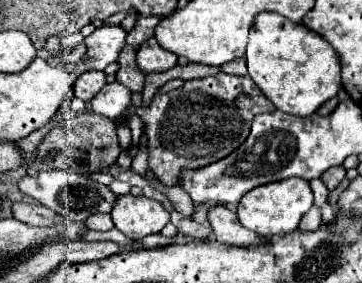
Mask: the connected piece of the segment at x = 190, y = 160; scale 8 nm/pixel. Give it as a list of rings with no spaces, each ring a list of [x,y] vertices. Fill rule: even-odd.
[[[218,73],[214,77],[186,81],[184,87],[154,95],[150,107],[138,107],[136,113],[144,123],[144,133],[148,137],[148,167],[164,185],[178,185],[180,169],[204,167],[230,155],[240,147],[248,133],[254,115],[274,111],[274,105],[262,95],[262,91],[246,77],[234,77],[228,73]],[[238,95],[252,97],[252,109],[242,111],[236,107],[234,99]]]

